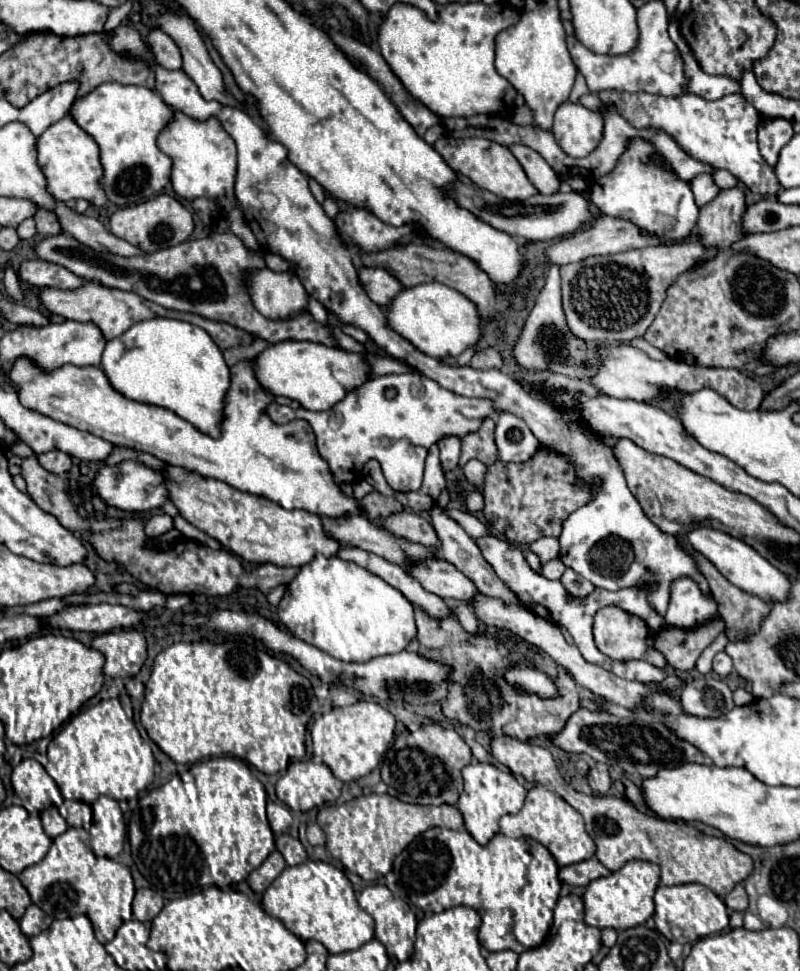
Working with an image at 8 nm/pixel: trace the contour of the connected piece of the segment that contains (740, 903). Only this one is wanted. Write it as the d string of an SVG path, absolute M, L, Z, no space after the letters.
M736 885L726 897L724 897L724 903L730 911L746 911L748 907L748 895L744 891L742 885Z

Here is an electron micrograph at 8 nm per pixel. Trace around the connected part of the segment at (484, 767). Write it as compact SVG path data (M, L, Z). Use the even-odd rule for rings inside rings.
M476 759L462 769L462 777L464 777L464 791L458 799L458 809L464 815L464 825L468 833L480 845L486 845L500 831L500 825L498 825L500 817L518 813L522 809L526 799L526 789L516 781L512 773L500 771L498 767L490 763L480 763Z

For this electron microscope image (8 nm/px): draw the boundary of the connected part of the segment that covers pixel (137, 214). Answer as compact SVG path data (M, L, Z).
M158 195L156 199L144 201L140 205L118 209L110 217L110 231L116 237L140 247L144 253L154 253L158 249L174 247L174 245L186 241L194 231L194 221L192 221L192 213L188 209L184 209L182 203L178 203L174 197Z

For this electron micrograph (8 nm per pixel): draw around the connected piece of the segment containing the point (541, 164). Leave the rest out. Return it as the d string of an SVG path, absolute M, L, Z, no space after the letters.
M510 145L508 149L520 161L524 173L528 175L532 185L536 185L538 193L542 193L542 195L558 193L560 179L554 173L554 169L550 169L550 165L546 165L546 161L542 161L540 153L534 153L534 149L530 149L526 145Z

